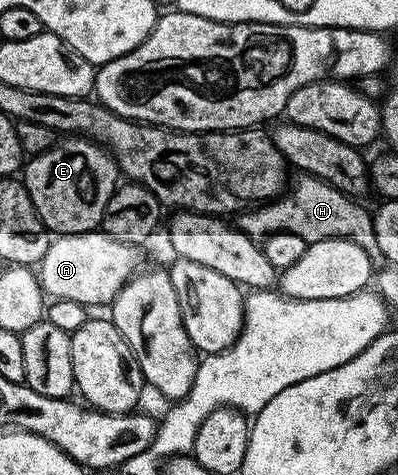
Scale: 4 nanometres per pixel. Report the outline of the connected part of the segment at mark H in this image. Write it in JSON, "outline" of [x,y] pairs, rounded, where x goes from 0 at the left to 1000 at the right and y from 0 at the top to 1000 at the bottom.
{"outline":[[[761,371],[736,394],[698,419],[616,446],[598,474],[633,501],[658,503],[704,486],[744,491],[771,514],[819,503],[879,503],[892,507],[932,545],[952,547],[952,509],[932,446],[920,444],[892,417],[842,398],[829,385],[786,371]]]}

